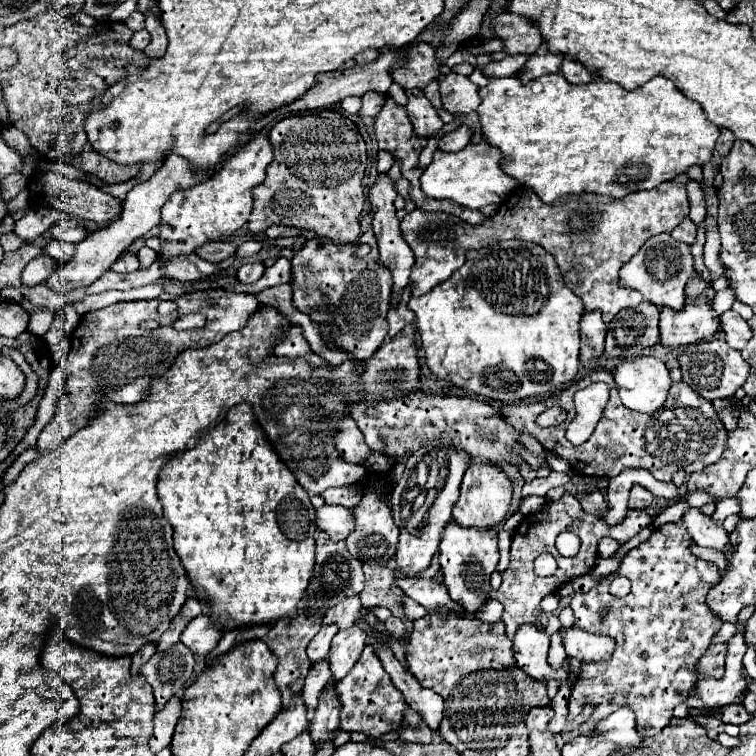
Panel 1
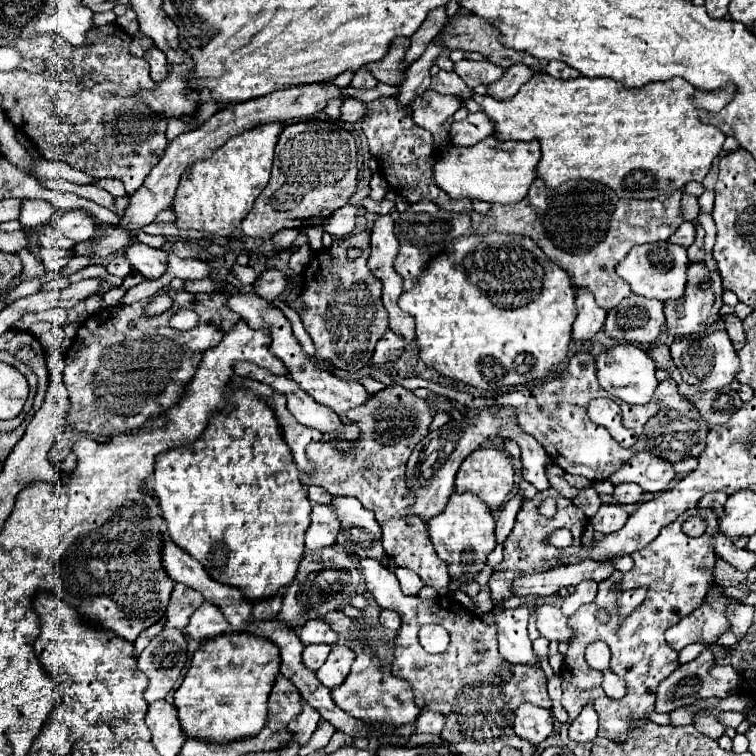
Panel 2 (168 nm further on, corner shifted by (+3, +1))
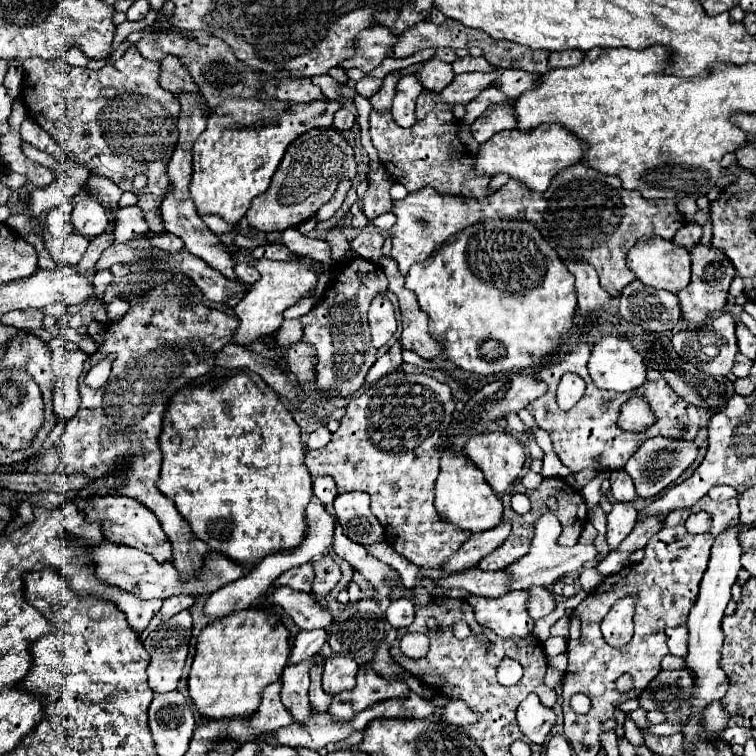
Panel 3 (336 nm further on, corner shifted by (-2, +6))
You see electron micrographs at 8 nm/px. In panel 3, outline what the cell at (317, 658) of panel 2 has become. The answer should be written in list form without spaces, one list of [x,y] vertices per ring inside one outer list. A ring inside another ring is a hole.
[[[317,655],[307,657],[307,661],[301,661],[299,665],[287,665],[281,675],[281,681],[283,681],[281,701],[283,705],[287,705],[293,719],[299,723],[311,717],[307,689],[309,689],[309,671],[311,671],[311,665],[315,665],[315,661],[317,661]]]

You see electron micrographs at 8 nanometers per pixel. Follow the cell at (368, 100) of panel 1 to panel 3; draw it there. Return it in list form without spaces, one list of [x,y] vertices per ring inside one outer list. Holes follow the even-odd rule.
[[[341,107],[341,109],[335,113],[333,129],[339,129],[339,131],[343,131],[343,129],[351,129],[353,123],[355,123],[355,113],[353,113],[351,109]]]

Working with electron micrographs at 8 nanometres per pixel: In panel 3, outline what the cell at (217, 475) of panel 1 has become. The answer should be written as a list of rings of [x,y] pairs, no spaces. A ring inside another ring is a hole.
[[[237,371],[235,375],[217,381],[217,383],[205,383],[205,385],[187,385],[181,389],[173,399],[171,405],[167,407],[167,413],[163,415],[163,431],[159,437],[159,447],[163,451],[163,465],[161,465],[161,477],[157,481],[157,487],[175,503],[177,511],[181,513],[183,519],[191,525],[191,531],[195,537],[205,541],[211,551],[223,553],[225,557],[231,557],[231,561],[239,561],[239,565],[247,565],[247,569],[255,567],[263,557],[271,553],[285,553],[287,549],[295,549],[301,545],[303,537],[307,537],[307,503],[311,501],[313,495],[313,485],[311,485],[311,475],[303,463],[305,457],[305,445],[301,441],[301,429],[293,421],[291,411],[279,401],[279,395],[265,383],[261,381],[255,373],[251,371]]]

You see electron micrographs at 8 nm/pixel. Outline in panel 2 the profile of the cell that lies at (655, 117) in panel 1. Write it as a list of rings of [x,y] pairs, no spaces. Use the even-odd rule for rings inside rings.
[[[534,74],[514,98],[498,102],[490,96],[476,94],[480,104],[496,122],[496,138],[504,140],[540,140],[542,158],[538,164],[538,176],[548,188],[560,186],[566,180],[596,180],[610,186],[618,198],[642,198],[652,200],[660,194],[672,194],[684,190],[688,182],[702,182],[708,174],[712,160],[720,154],[726,134],[716,126],[700,122],[698,112],[720,112],[734,98],[734,84],[726,84],[720,90],[698,90],[684,78],[672,78],[666,82],[646,84],[642,88],[626,88],[612,78],[588,78],[556,80],[548,74]]]

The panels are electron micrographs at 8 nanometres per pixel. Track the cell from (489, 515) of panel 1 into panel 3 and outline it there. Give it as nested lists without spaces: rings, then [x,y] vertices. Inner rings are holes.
[[[507,431],[479,433],[471,437],[463,453],[481,469],[485,481],[497,495],[503,495],[519,477],[527,459],[525,447]]]

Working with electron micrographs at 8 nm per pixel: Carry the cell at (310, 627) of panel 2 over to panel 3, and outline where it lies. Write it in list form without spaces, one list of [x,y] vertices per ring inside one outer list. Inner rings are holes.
[[[325,629],[301,631],[293,641],[293,651],[291,651],[289,663],[299,663],[299,661],[319,653],[325,641],[327,641],[327,631]]]

